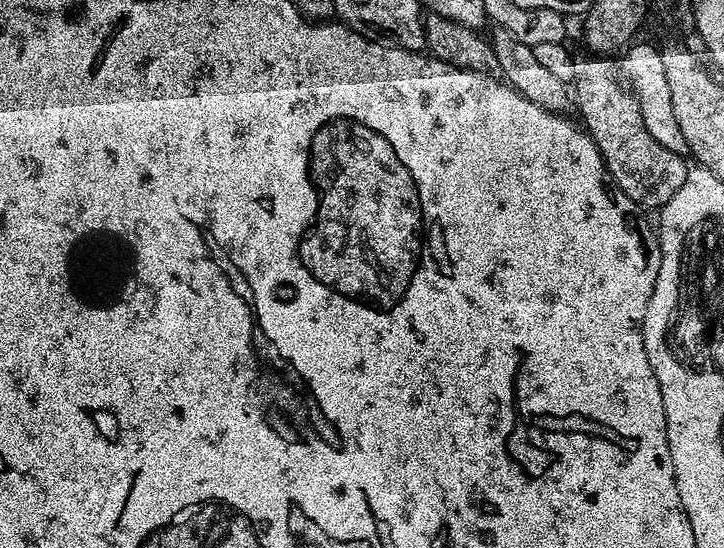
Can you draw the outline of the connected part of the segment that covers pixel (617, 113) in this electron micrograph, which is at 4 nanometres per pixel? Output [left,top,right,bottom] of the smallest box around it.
[574,54,689,210]

